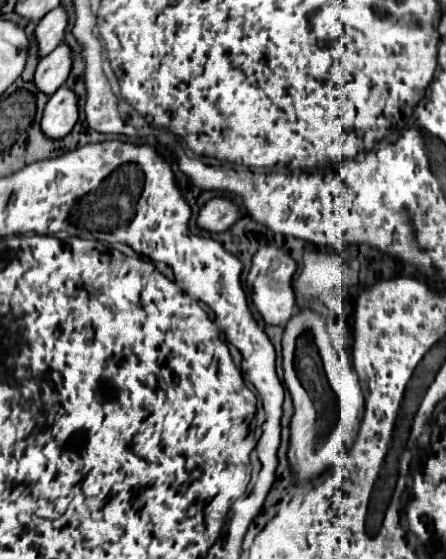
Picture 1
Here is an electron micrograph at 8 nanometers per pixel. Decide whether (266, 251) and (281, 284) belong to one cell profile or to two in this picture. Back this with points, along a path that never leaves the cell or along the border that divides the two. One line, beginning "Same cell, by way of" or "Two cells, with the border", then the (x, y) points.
Same cell, by way of (282, 268)

